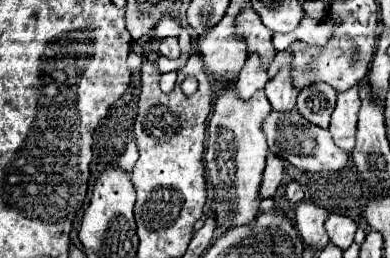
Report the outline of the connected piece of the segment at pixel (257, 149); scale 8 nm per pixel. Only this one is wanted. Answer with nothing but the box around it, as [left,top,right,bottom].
[205,81,271,233]

